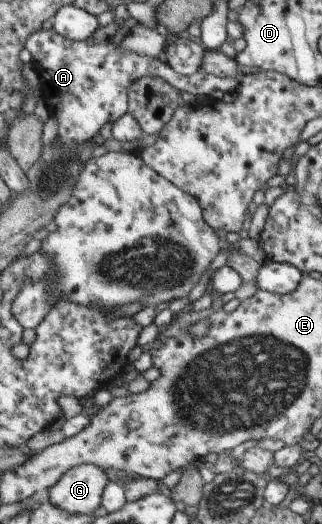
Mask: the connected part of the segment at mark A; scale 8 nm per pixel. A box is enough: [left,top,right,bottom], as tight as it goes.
[26,27,240,148]

